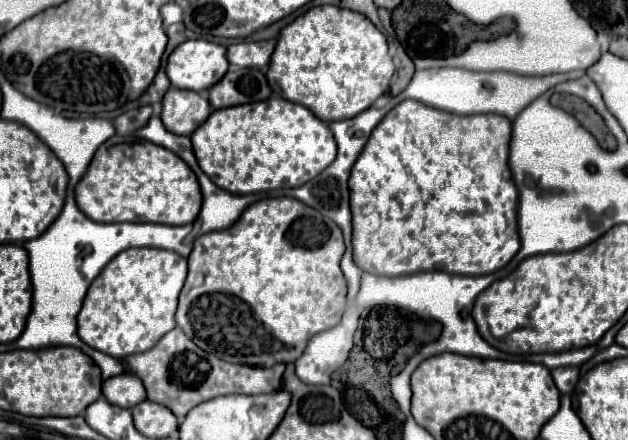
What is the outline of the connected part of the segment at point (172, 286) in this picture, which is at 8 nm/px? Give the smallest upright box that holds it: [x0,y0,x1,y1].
[78,247,186,359]

